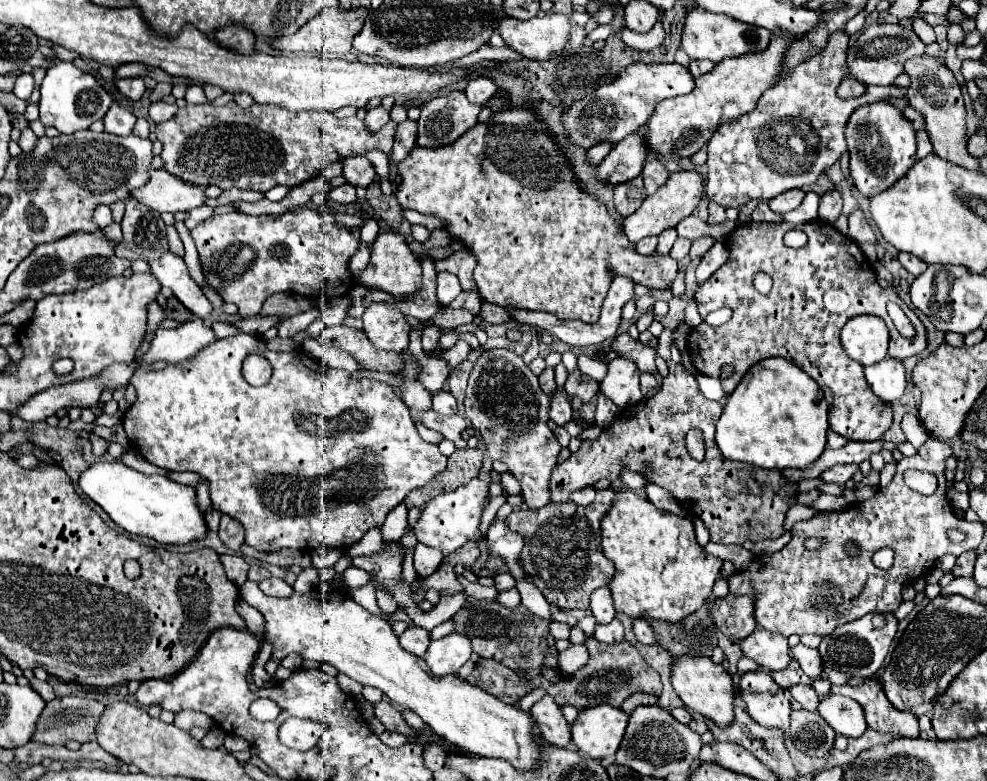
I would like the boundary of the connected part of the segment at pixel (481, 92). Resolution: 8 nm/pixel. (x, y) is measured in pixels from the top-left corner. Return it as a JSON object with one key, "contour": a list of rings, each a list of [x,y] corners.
{"contour":[[[480,76],[480,78],[470,80],[464,92],[466,92],[466,98],[468,98],[470,102],[482,106],[482,104],[486,104],[486,102],[490,100],[490,96],[492,96],[496,90],[498,90],[498,86],[496,86],[490,78]]]}

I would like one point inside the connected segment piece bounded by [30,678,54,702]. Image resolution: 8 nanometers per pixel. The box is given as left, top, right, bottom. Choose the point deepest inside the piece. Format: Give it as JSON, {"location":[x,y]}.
{"location":[43,688]}

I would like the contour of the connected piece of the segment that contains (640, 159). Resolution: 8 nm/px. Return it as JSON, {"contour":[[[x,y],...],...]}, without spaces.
{"contour":[[[632,134],[618,142],[610,154],[600,162],[596,180],[608,182],[608,184],[622,184],[630,182],[642,172],[644,160],[646,160],[648,146],[640,134]]]}

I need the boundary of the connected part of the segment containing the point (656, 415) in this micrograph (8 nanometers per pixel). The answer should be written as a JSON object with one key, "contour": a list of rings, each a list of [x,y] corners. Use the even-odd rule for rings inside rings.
{"contour":[[[668,360],[668,370],[668,376],[652,398],[620,410],[596,440],[584,440],[578,452],[554,468],[550,502],[570,502],[574,490],[592,486],[600,478],[616,480],[622,466],[634,472],[646,472],[644,464],[648,462],[652,466],[652,470],[646,472],[648,480],[672,492],[684,510],[694,512],[706,524],[712,542],[744,544],[746,540],[760,542],[782,536],[782,520],[786,510],[796,502],[798,486],[786,482],[778,470],[762,470],[724,458],[714,442],[714,424],[722,414],[722,406],[706,400],[694,376],[684,368],[676,368],[672,360]],[[690,428],[704,432],[706,458],[702,462],[690,458],[686,450],[684,438]]]}

